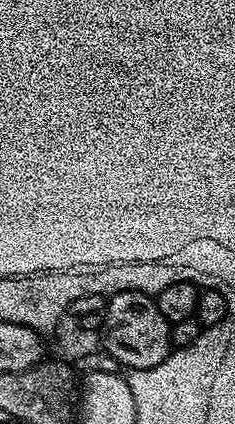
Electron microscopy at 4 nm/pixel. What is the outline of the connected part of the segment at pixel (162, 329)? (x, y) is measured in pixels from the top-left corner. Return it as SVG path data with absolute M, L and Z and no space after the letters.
M122 292L111 295L106 301L106 311L102 313L100 337L105 352L123 369L151 368L160 366L172 351L170 324L160 314L158 301L153 295L140 292Z

